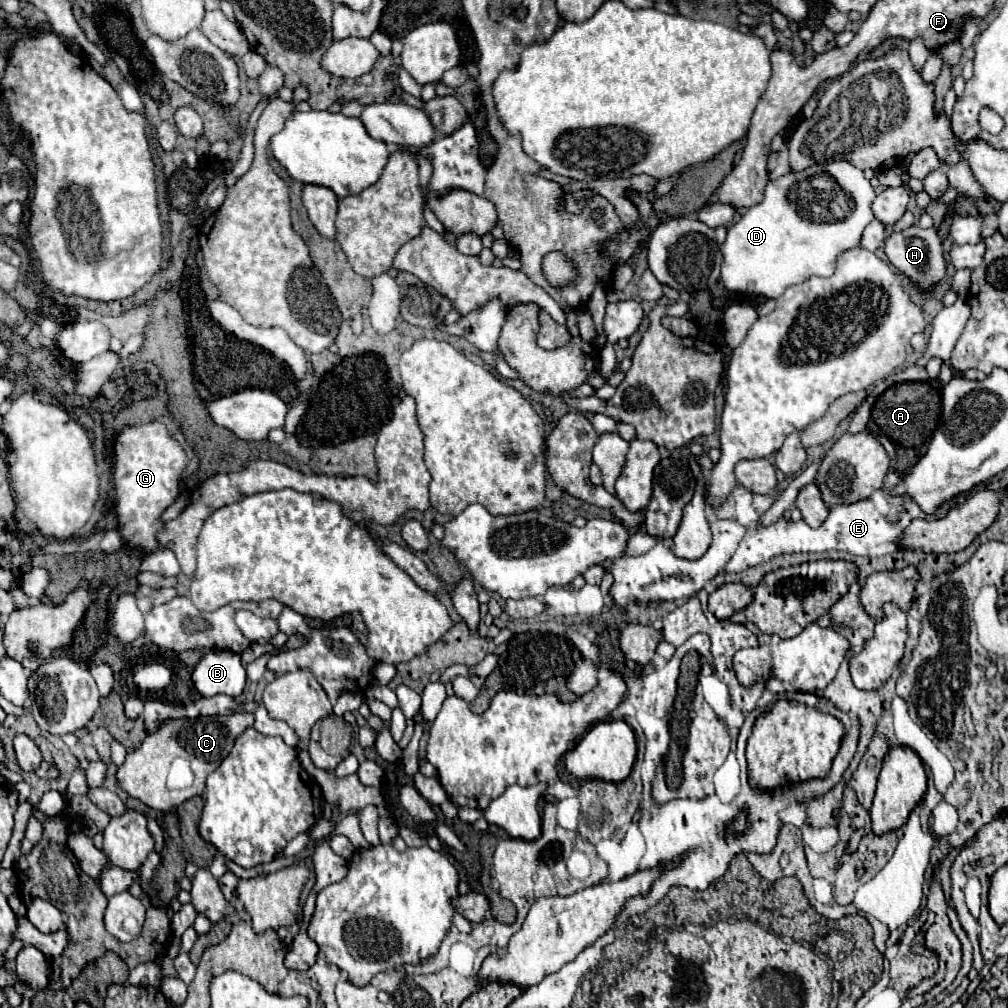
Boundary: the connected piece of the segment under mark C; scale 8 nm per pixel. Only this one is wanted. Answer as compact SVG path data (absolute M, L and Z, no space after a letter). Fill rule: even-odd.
M231 712L229 716L199 716L199 718L181 718L181 720L167 720L157 732L147 734L143 744L129 752L123 766L117 770L119 784L123 790L145 802L155 810L171 810L193 796L203 796L205 792L205 778L211 774L231 752L235 740L255 724L255 716L251 712ZM175 758L185 758L195 774L195 782L189 788L169 790L167 788L167 772Z

